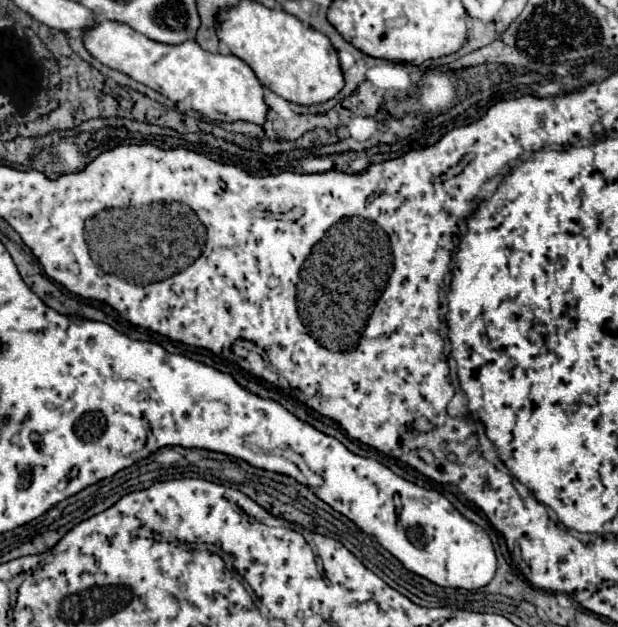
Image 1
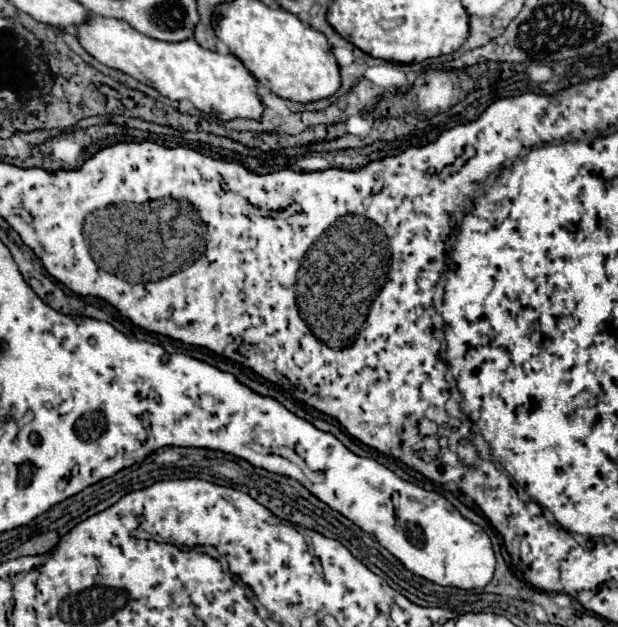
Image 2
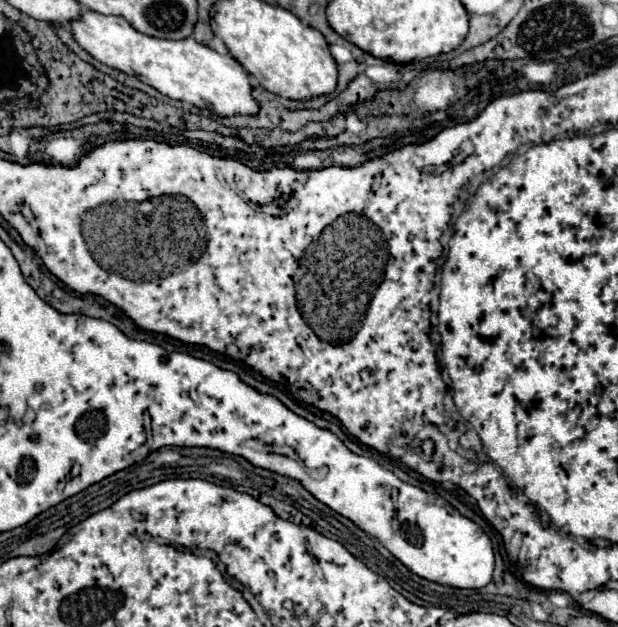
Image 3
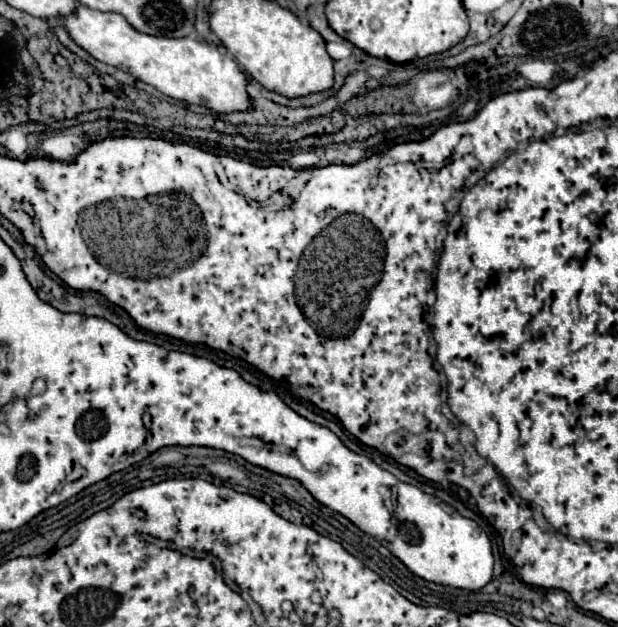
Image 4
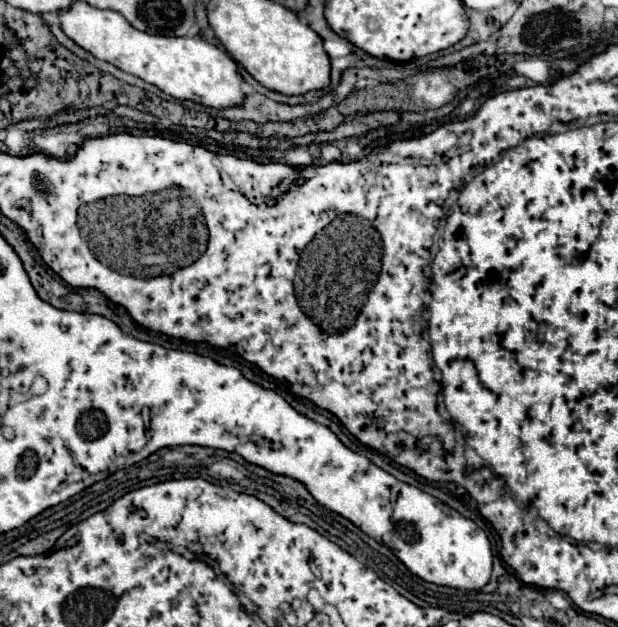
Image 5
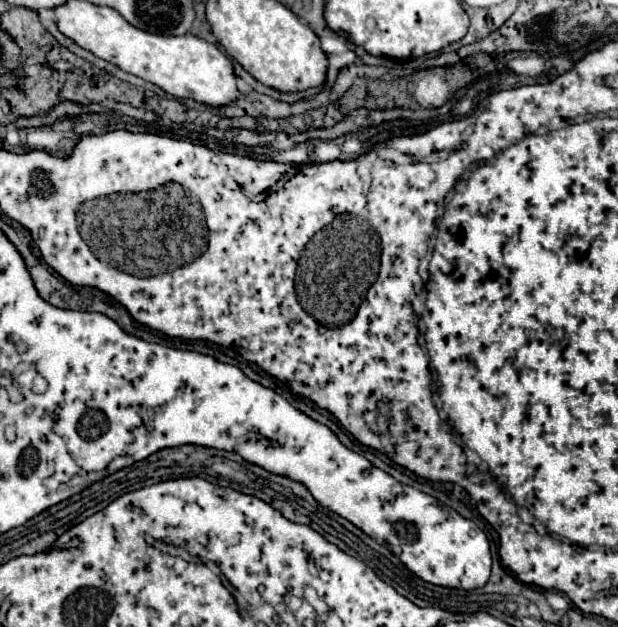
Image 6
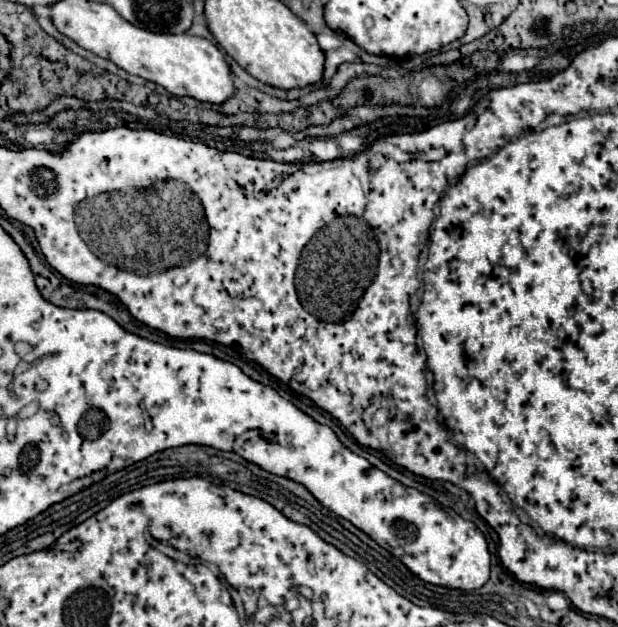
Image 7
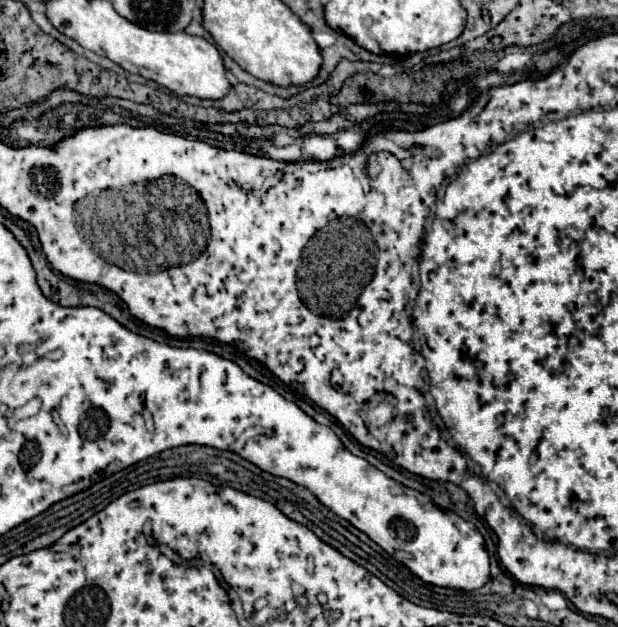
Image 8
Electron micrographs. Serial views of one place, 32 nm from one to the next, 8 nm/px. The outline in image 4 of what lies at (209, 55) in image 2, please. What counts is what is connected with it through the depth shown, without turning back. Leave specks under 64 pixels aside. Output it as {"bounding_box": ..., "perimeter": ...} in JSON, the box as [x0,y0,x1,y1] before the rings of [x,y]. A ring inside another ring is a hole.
{"bounding_box":[64,6,252,114],"perimeter":[[[88,6],[76,8],[76,16],[68,16],[64,26],[70,38],[82,46],[96,60],[110,64],[134,78],[154,86],[162,94],[204,106],[218,114],[252,110],[252,100],[246,92],[248,78],[230,54],[220,54],[214,46],[200,42],[192,36],[186,38],[158,38],[134,30],[124,16],[96,12]]]}

